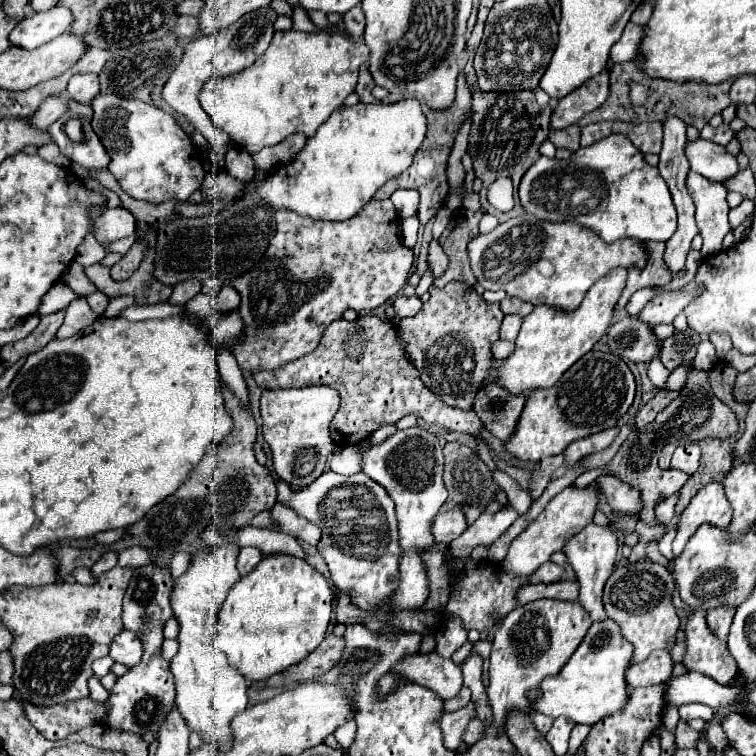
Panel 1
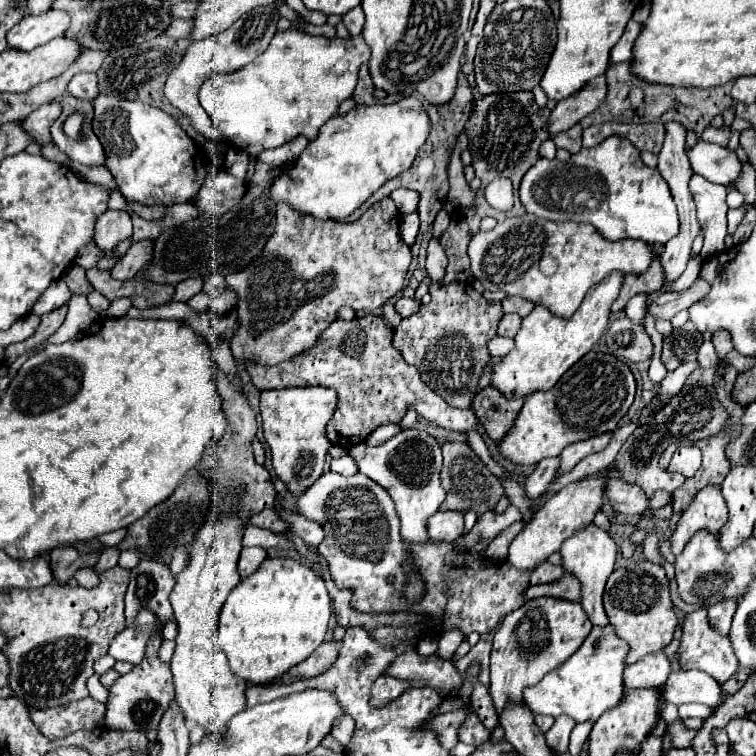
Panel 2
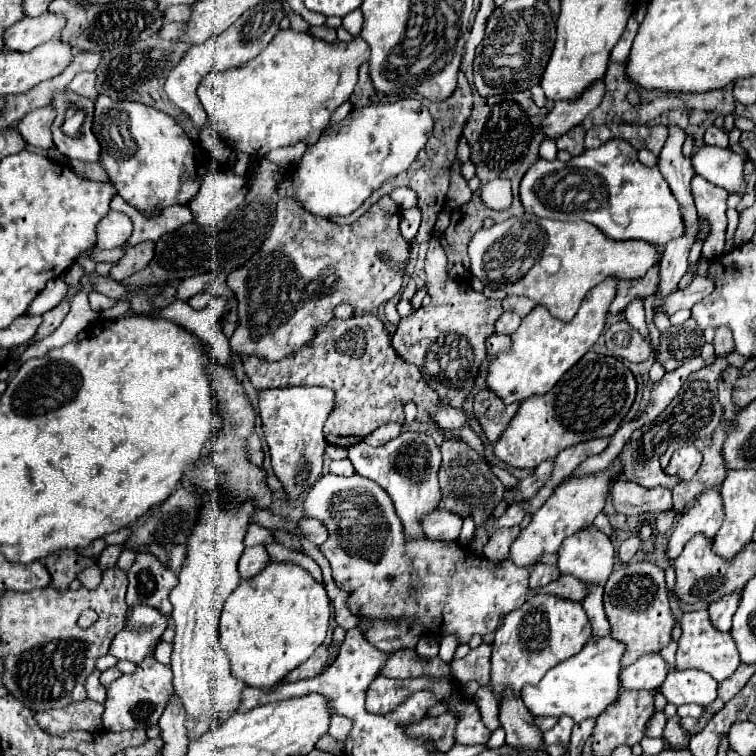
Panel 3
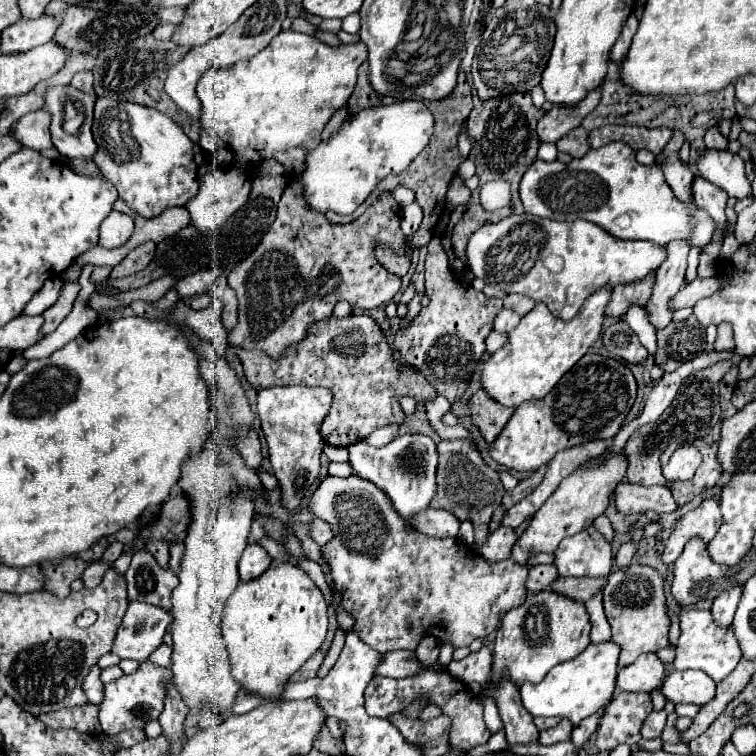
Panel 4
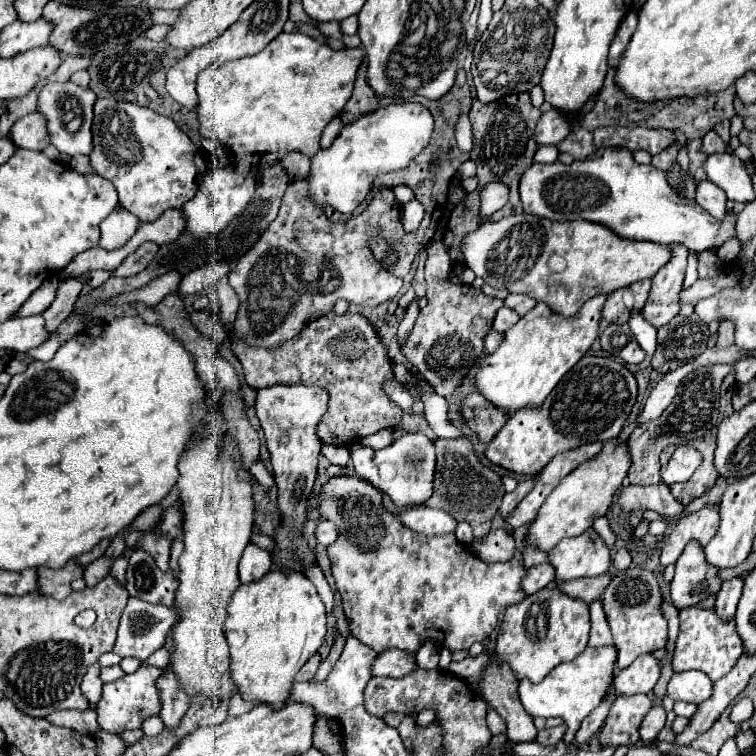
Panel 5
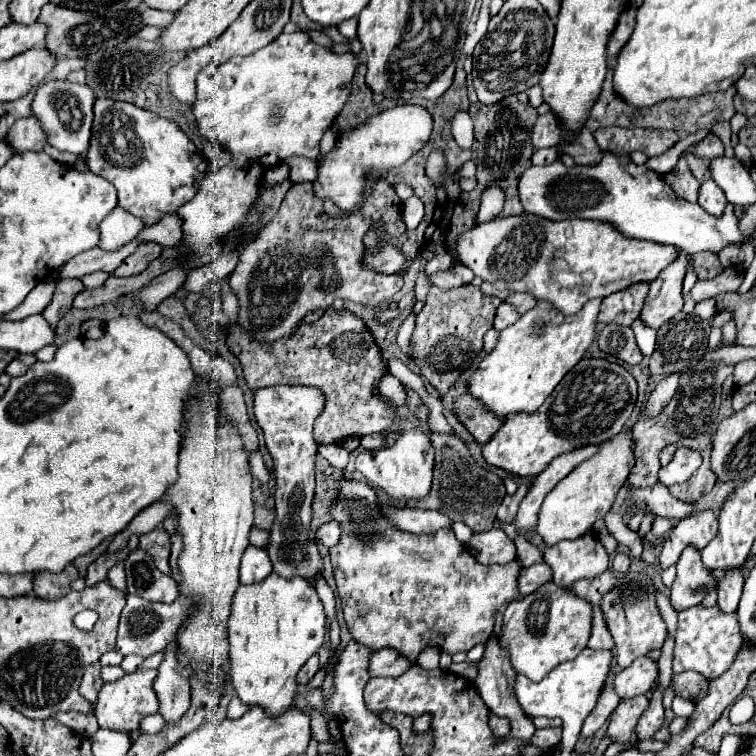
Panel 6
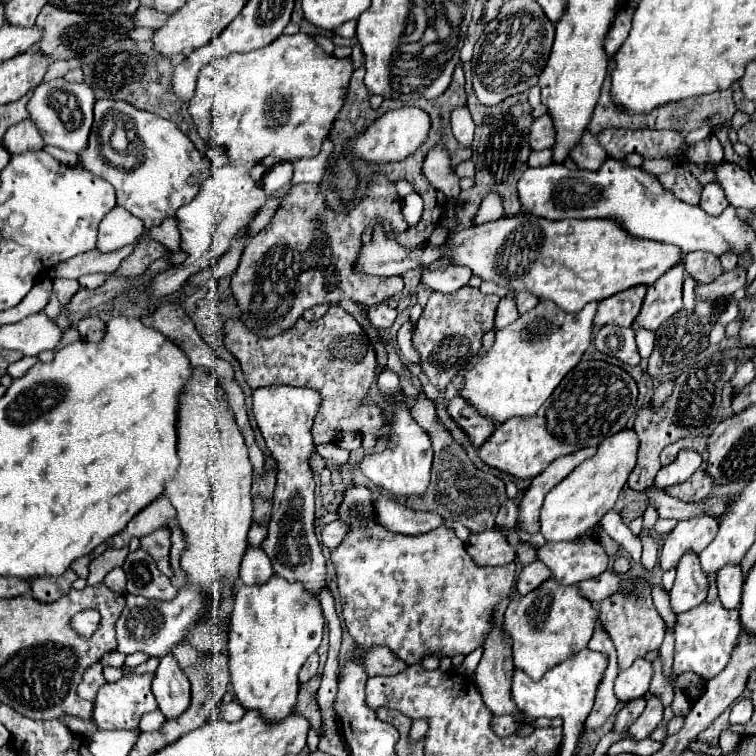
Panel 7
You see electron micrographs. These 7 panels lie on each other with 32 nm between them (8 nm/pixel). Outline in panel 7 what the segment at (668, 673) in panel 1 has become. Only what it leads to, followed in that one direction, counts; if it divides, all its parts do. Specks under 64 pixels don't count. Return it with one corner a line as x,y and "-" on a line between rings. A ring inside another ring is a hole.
638,658
636,664
632,664
626,670
620,670
614,682
614,692
618,700
624,702
624,700
634,700
644,696
650,688
652,676
654,676
654,668
652,662
648,662
646,658

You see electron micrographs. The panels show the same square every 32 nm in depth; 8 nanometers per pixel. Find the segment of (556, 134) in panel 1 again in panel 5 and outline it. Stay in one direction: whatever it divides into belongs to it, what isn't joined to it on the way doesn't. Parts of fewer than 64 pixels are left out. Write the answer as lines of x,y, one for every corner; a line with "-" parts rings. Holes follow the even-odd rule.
576,126
576,128
558,144
558,150
572,154
576,160
582,160
582,158
586,158
588,154
592,154
596,148
594,148
594,144
592,144
592,134
590,134
586,128

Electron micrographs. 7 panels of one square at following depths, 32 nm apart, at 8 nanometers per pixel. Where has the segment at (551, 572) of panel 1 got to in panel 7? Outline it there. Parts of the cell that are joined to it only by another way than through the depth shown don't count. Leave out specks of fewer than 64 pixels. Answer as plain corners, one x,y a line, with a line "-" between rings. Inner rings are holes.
532,562
528,566
522,568
518,580
516,580
516,590
524,596
524,594
530,594
532,590
536,590
544,580
548,580
552,574
550,574
550,568
542,562

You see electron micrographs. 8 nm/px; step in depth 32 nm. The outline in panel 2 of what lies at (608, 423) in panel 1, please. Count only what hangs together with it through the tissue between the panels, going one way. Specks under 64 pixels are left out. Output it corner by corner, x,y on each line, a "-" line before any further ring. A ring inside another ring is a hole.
588,352
580,364
574,364
556,388
532,392
508,432
500,442
500,452
516,464
538,464
542,458
558,456
568,444
590,436
616,430
620,418
632,406
636,382
630,368
612,354

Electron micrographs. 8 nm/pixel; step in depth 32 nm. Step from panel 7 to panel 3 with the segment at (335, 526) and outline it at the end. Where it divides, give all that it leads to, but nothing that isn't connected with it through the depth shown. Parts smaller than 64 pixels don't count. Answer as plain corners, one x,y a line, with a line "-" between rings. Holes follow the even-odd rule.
302,518
302,520
296,522
296,526
298,526
300,534
302,534
306,540
310,540
312,544
316,544
316,546
320,546
320,544
326,540
326,536
328,536
328,532
326,532
324,524
320,524
320,520

